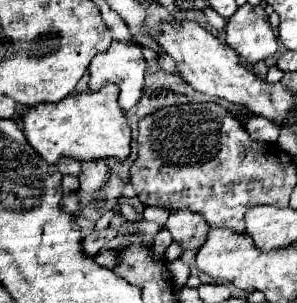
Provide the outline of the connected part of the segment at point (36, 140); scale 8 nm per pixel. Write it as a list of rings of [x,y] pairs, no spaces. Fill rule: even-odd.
[[[107,84],[101,92],[83,92],[83,94],[71,94],[55,104],[37,104],[31,106],[29,112],[19,118],[19,124],[23,126],[23,132],[29,140],[29,144],[49,162],[57,164],[63,156],[75,158],[79,162],[91,162],[91,160],[107,160],[117,158],[123,162],[131,148],[131,128],[125,120],[125,112],[119,108],[117,102],[119,86]]]

